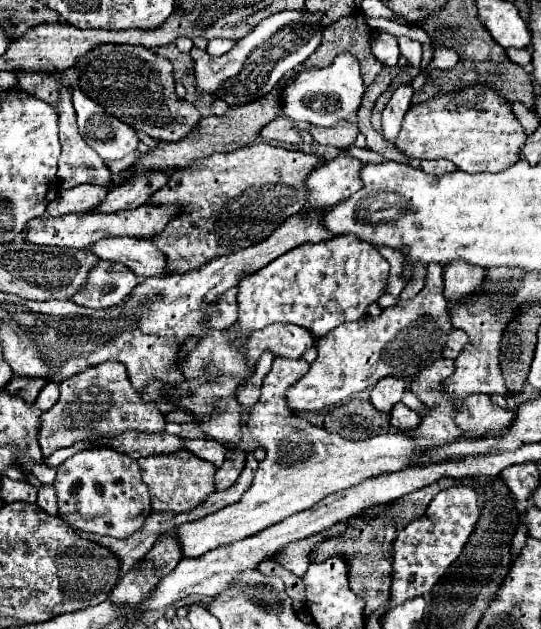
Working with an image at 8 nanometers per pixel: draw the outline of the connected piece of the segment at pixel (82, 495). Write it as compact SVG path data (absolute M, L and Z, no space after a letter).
M107 447L77 451L57 467L53 483L59 503L59 515L71 527L87 533L125 539L139 531L151 515L149 489L141 479L141 469L133 457Z

